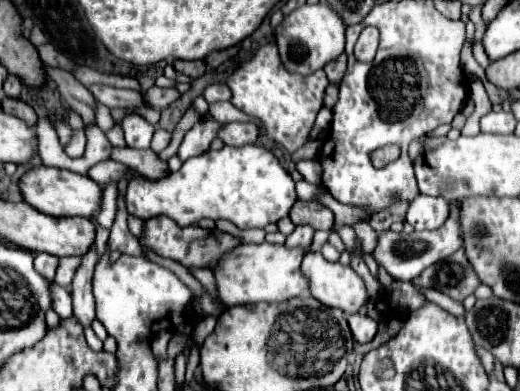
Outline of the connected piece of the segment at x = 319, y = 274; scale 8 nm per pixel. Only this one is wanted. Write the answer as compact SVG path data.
M312 252L304 256L300 268L308 278L310 294L324 306L354 314L360 312L360 308L366 304L366 286L350 266L328 262L320 252Z

